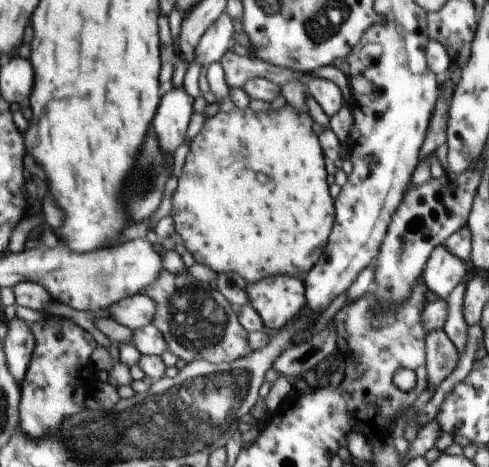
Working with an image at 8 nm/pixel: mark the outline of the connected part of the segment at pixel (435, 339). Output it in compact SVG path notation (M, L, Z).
M442 328L427 332L425 342L425 364L428 366L429 388L435 390L439 383L455 368L458 352Z

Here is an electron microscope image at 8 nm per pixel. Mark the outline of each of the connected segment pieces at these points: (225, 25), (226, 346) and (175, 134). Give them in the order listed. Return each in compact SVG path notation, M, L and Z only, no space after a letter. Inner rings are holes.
M223 11L213 24L203 33L194 50L194 60L200 65L219 62L221 55L231 45L234 33L231 27L232 18Z
M161 269L151 284L141 292L156 304L151 324L160 330L166 348L186 364L203 359L213 364L230 363L247 356L251 350L246 343L248 331L240 325L231 303L208 283L195 281L187 271L171 273Z
M171 87L161 98L160 108L153 118L153 133L156 134L160 150L163 151L172 165L172 154L177 146L185 140L185 128L191 116L193 98L185 94L183 87Z

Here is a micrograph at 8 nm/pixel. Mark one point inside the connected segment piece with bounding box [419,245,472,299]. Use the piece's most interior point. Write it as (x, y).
(443, 271)

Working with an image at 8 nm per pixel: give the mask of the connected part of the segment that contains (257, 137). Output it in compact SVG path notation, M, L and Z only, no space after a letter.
M287 104L280 109L269 108L267 111L251 111L249 108L242 111L233 107L227 112L219 111L215 116L205 118L201 129L188 144L188 153L185 156L181 175L177 180L177 187L171 195L172 207L168 213L174 224L174 232L179 234L185 250L194 258L194 262L204 264L215 273L233 271L242 276L247 284L277 275L302 277L305 272L308 273L327 248L330 231L335 226L333 222L334 204L327 192L329 186L325 180L321 149L317 136L311 130L311 117L308 113L298 113Z

